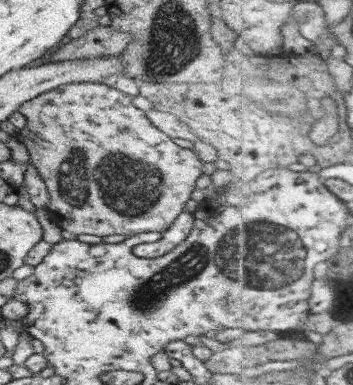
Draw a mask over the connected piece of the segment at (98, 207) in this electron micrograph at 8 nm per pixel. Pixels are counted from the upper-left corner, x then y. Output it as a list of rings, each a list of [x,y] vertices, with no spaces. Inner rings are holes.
[[[72,83],[42,93],[34,100],[26,101],[17,110],[27,119],[17,138],[26,146],[29,161],[44,180],[50,196],[50,218],[62,230],[74,235],[88,234],[98,237],[162,233],[172,226],[190,201],[196,180],[202,175],[204,161],[193,150],[178,147],[172,139],[153,127],[145,112],[134,107],[131,98],[107,84]],[[50,115],[60,121],[66,143],[50,143]]]

